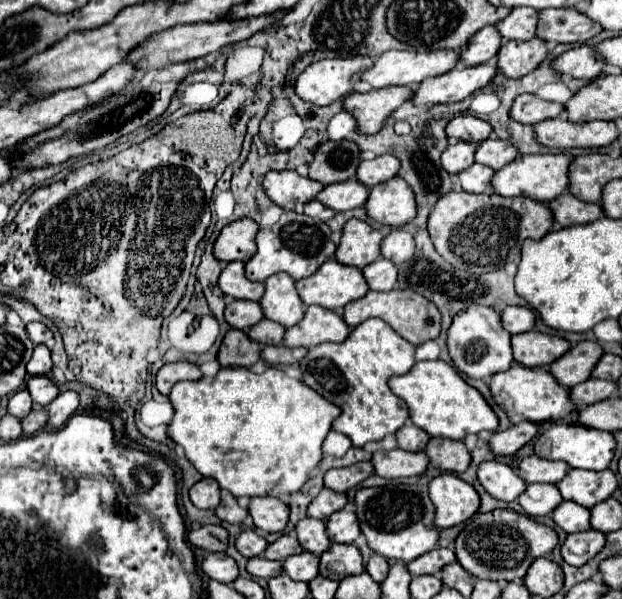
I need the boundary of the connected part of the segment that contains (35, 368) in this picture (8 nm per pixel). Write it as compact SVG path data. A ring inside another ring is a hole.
M45 344L35 346L33 358L31 358L29 364L27 364L27 372L29 372L31 376L45 376L45 374L51 372L51 366L53 366L53 362L51 362L51 352L49 352L49 348L47 348Z

